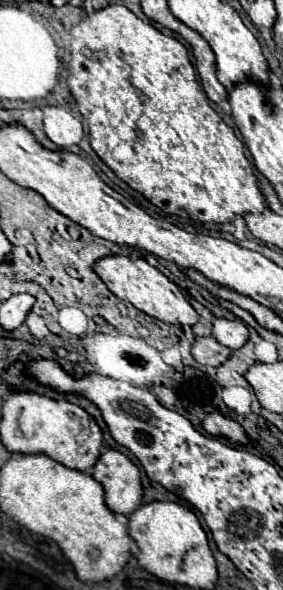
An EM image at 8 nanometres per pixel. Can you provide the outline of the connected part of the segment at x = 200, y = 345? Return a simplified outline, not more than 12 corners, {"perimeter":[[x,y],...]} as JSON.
{"perimeter":[[197,337],[191,353],[197,363],[219,367],[233,355],[213,337]]}

